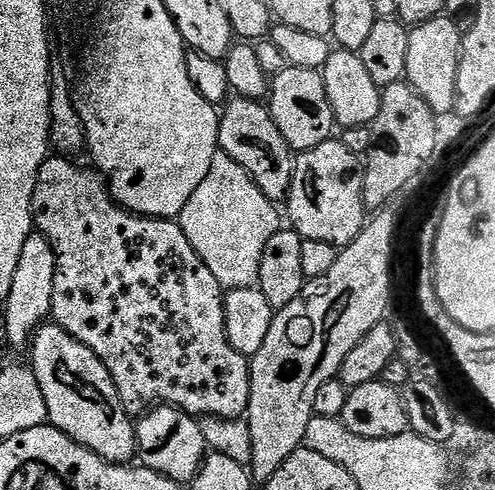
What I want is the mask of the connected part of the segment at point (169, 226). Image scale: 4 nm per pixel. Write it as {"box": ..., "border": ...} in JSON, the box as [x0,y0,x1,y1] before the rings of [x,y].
{"box":[31,154,251,420],"border":[[[58,154],[52,155],[45,161],[37,174],[37,186],[33,190],[33,202],[31,203],[34,231],[43,235],[49,242],[49,246],[53,246],[55,251],[50,319],[57,326],[61,326],[61,330],[65,330],[65,334],[69,334],[77,342],[81,342],[81,346],[89,346],[89,350],[93,350],[93,354],[97,354],[97,358],[101,358],[105,370],[109,370],[109,374],[117,386],[117,394],[121,398],[125,410],[133,418],[142,417],[144,413],[156,406],[170,406],[180,408],[183,412],[196,418],[219,416],[223,420],[239,420],[249,406],[251,366],[248,357],[233,350],[227,337],[225,306],[223,305],[225,290],[217,282],[217,278],[213,278],[209,266],[205,266],[205,262],[201,262],[197,250],[193,250],[189,238],[185,238],[185,230],[181,230],[178,222],[174,219],[160,220],[150,216],[136,216],[134,212],[128,212],[111,197],[108,181],[98,171],[92,170],[90,167],[87,167],[88,169],[78,168],[77,165],[70,164],[70,162],[72,162],[70,159]]]}

